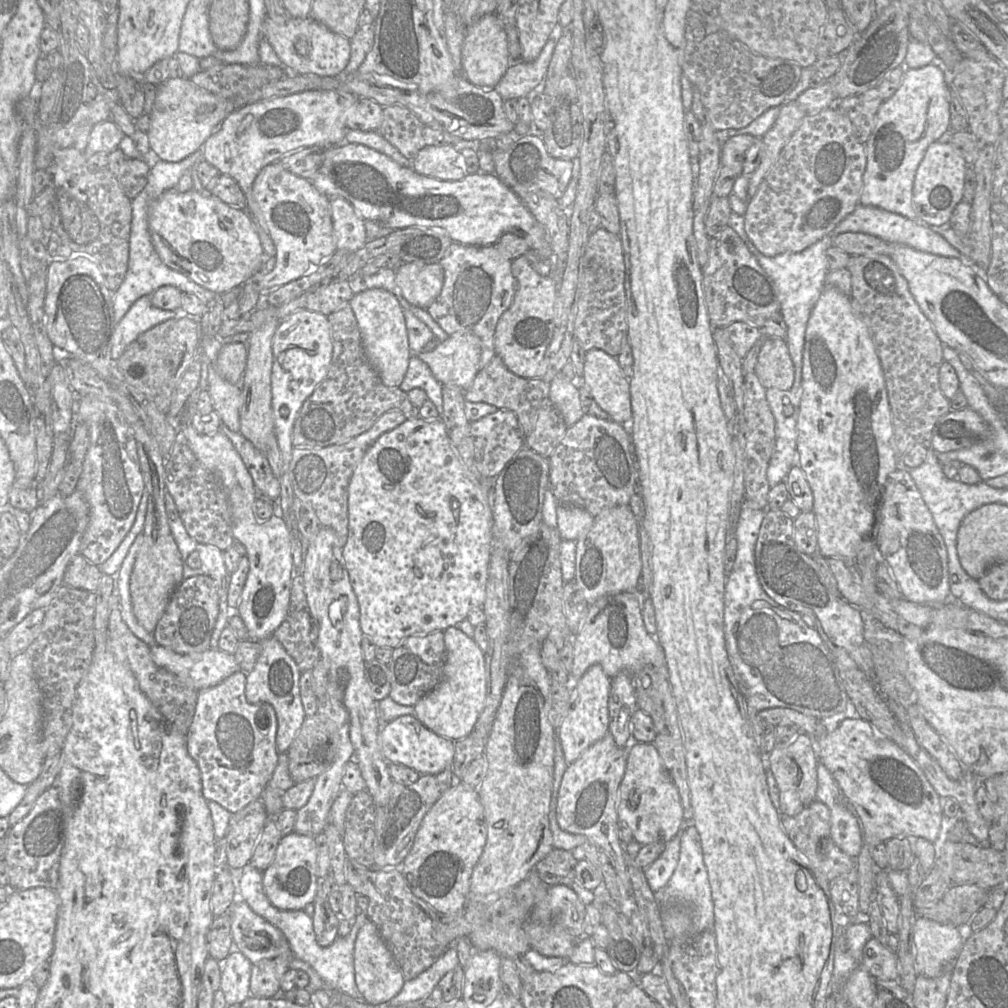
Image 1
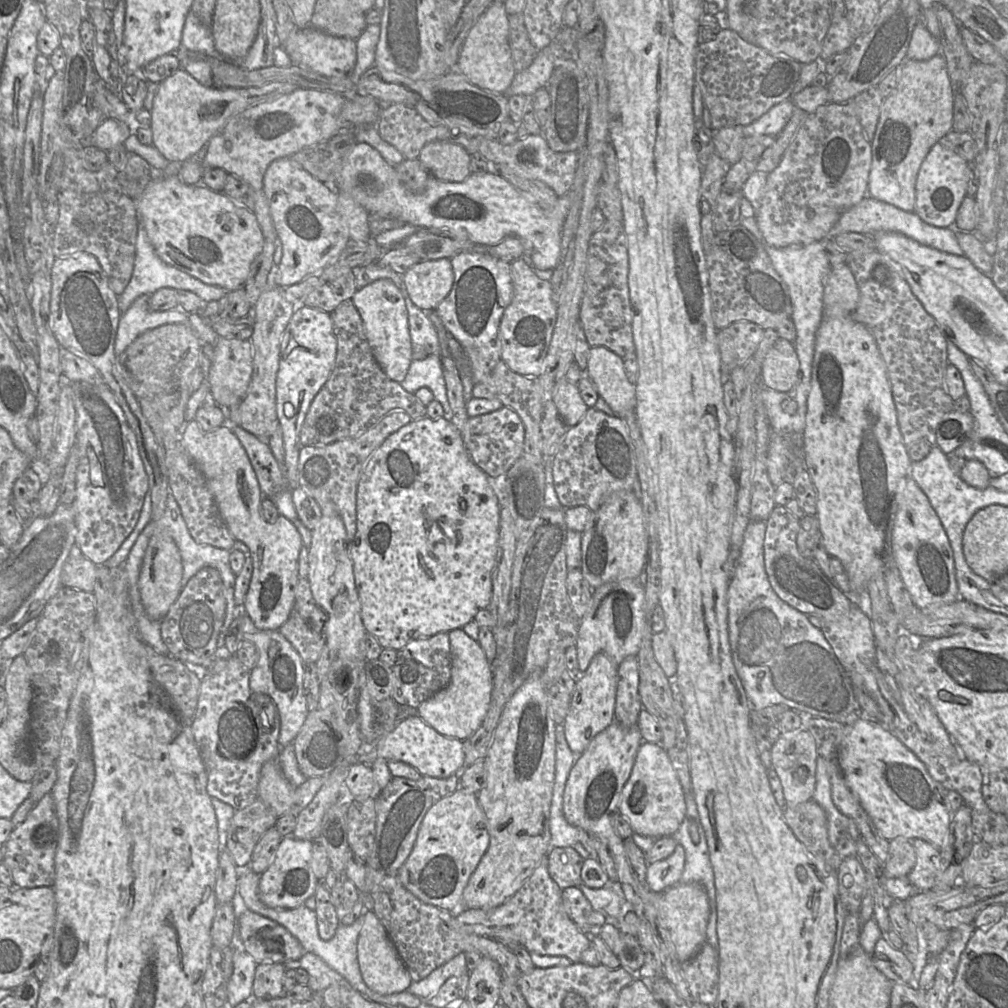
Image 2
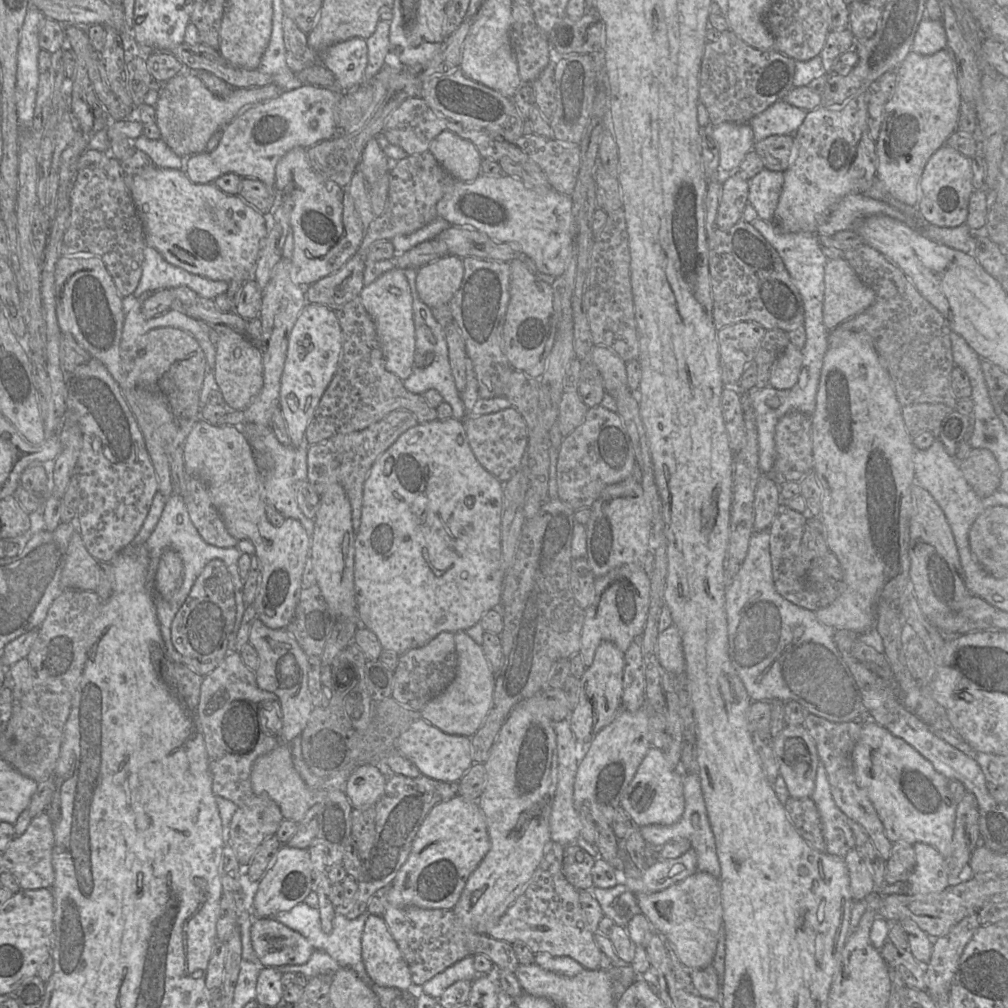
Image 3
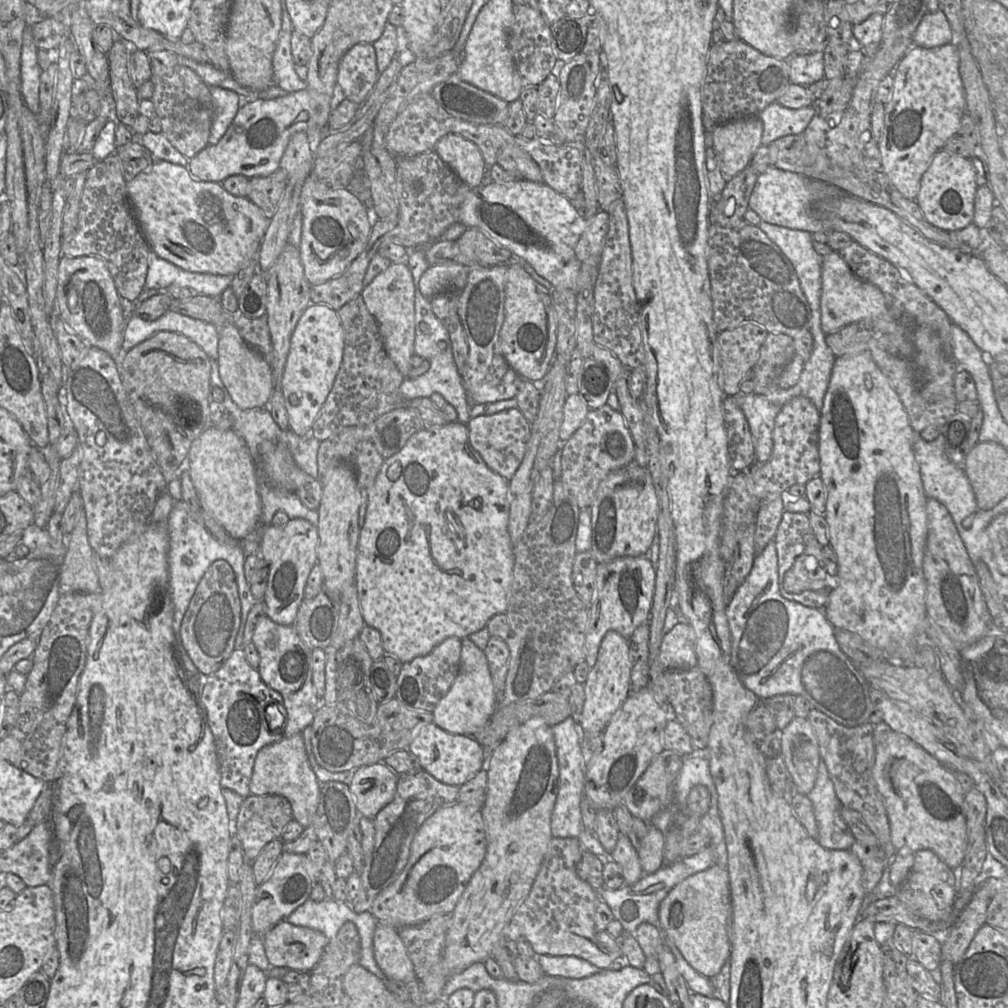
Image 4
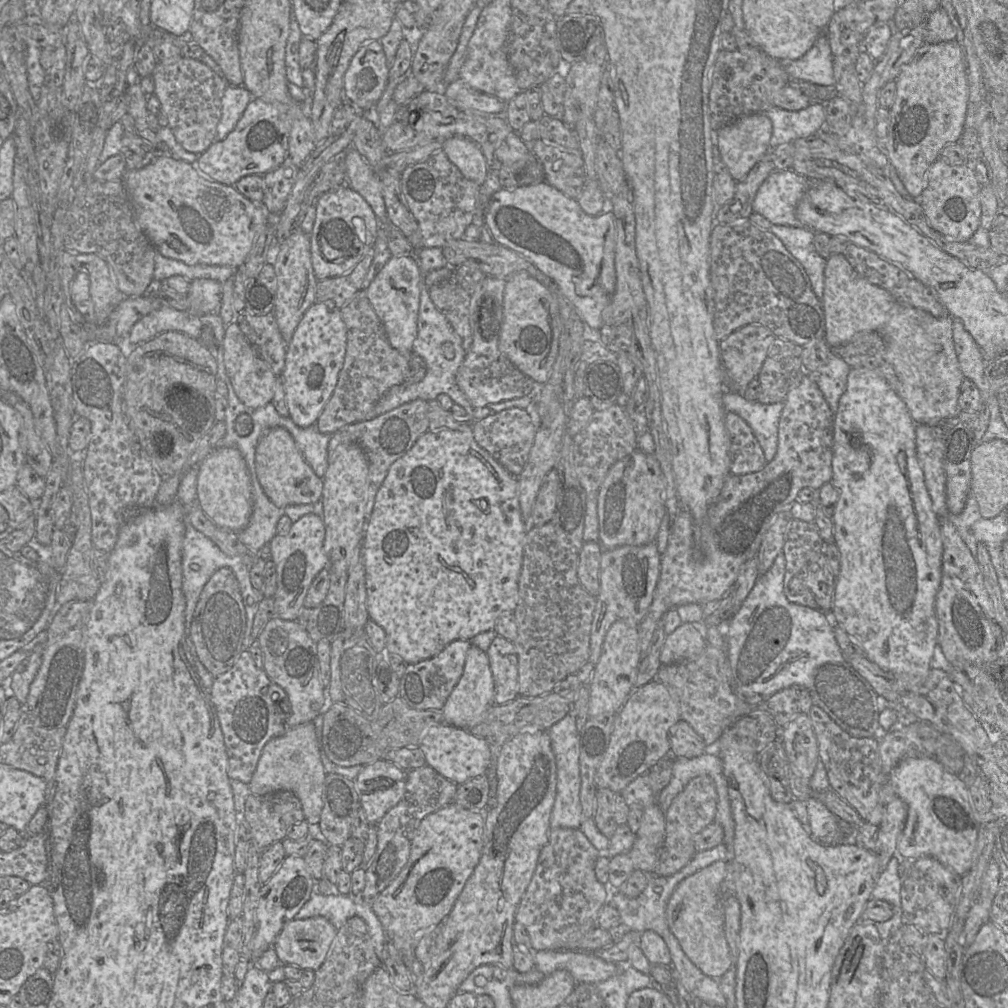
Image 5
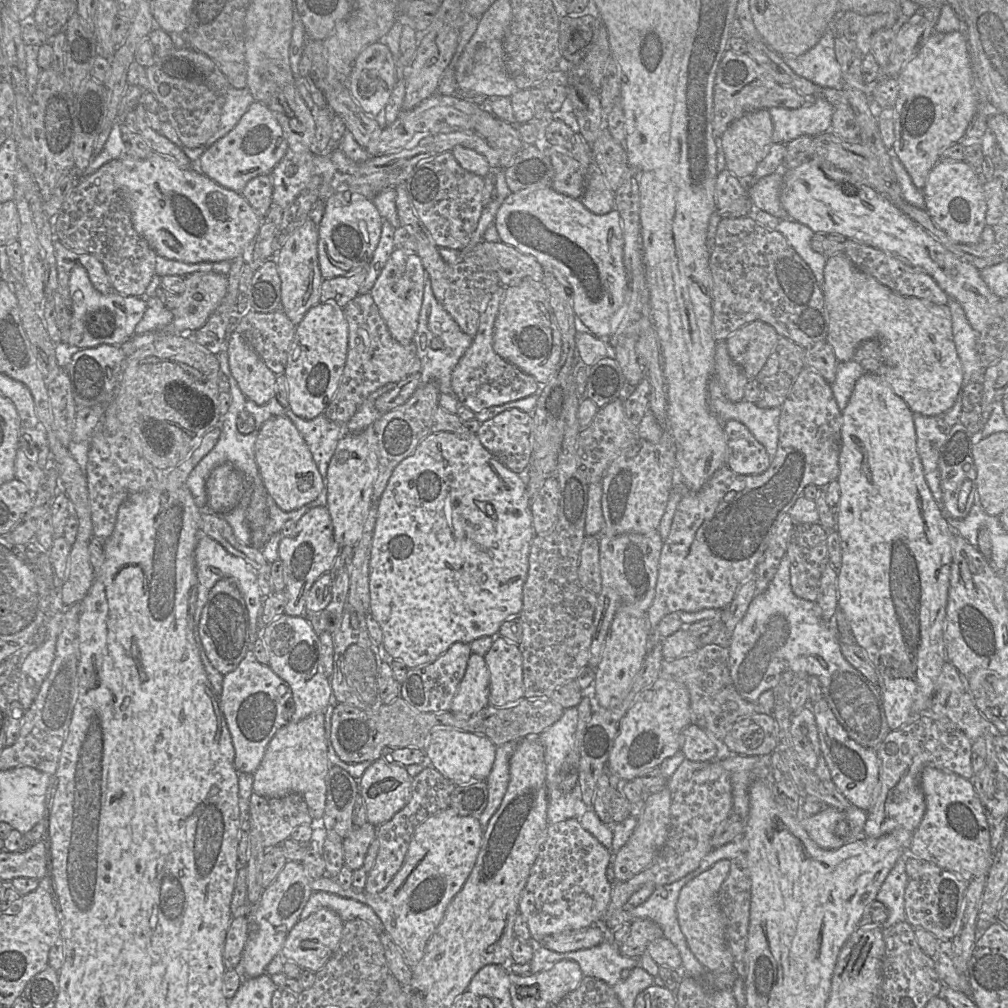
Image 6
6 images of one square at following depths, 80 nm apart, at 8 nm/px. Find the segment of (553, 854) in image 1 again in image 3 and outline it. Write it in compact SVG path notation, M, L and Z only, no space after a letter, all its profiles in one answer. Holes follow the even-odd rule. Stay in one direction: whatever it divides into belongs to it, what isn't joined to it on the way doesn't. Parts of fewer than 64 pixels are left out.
M576 844L564 847L562 873L577 890L588 890L593 886L592 868L595 859Z

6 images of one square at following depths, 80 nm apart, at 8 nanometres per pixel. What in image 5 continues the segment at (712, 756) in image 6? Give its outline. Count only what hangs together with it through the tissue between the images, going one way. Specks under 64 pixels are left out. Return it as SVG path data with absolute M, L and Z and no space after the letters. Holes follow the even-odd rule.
M680 720L669 729L671 757L695 758L705 754L706 744L694 729Z

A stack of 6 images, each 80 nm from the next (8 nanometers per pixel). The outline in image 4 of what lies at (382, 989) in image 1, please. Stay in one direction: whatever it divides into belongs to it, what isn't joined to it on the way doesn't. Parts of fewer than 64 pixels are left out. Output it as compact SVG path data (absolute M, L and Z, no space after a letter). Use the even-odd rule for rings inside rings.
M377 923L373 935L373 953L377 965L390 979L405 984L417 980L398 929Z

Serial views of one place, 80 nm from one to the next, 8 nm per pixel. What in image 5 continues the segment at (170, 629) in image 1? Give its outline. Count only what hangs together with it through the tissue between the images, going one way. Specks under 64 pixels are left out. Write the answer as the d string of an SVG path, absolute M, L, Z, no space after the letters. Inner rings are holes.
M219 568L200 593L189 629L197 658L213 677L230 670L244 651L245 628L246 612L236 576L230 568Z

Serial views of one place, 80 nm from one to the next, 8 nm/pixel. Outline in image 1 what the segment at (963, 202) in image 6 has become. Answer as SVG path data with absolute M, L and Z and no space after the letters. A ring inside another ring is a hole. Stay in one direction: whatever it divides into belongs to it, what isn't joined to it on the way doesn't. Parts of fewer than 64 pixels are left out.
M935 141L928 146L913 184L913 206L920 222L928 226L949 222L956 205L963 200L967 167L964 158L950 143Z

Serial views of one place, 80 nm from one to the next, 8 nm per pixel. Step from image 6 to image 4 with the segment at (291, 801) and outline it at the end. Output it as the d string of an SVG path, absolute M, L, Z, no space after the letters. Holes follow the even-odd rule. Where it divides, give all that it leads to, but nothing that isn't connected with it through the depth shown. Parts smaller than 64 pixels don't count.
M249 795L244 798L237 816L235 837L241 843L246 862L252 863L270 841L280 839L284 828L291 820L293 820L291 804L283 796Z

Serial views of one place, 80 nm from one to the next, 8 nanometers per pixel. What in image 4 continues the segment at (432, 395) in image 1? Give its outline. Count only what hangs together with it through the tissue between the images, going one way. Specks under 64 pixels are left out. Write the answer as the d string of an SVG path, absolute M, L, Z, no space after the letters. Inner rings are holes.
M420 286L415 287L415 344L414 353L430 362L429 370L417 377L406 377L400 386L402 395L407 399L415 399L420 397L429 398L433 393L441 394L449 404L454 406L458 414L458 421L466 424L470 420L471 401L463 387L462 377L460 376L455 364L451 340L447 329L442 322L434 314L430 299L423 296ZM425 322L430 327L430 333L424 334L420 329L420 324ZM440 341L445 341L447 346L445 350L441 350L438 346Z

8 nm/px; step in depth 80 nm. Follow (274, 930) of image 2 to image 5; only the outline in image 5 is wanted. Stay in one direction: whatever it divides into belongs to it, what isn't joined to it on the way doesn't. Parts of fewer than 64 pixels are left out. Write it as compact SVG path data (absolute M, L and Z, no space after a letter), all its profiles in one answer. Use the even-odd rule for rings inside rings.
M323 916L287 922L273 943L281 965L316 971L338 930Z

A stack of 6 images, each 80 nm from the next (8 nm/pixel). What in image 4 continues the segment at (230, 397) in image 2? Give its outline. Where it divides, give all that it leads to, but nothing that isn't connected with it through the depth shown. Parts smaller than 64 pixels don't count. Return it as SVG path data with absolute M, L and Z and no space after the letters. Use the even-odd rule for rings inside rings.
M235 324L219 327L218 331L219 374L232 400L241 409L268 408L273 394L273 374L270 364L244 341Z

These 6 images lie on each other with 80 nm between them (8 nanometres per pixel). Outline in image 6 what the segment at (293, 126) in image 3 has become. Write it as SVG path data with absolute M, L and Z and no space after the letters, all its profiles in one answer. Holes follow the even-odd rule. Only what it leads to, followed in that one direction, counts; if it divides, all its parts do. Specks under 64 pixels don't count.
M254 101L238 124L200 156L192 168L211 178L220 186L242 193L246 184L258 175L270 174L288 151L283 129L272 111Z

